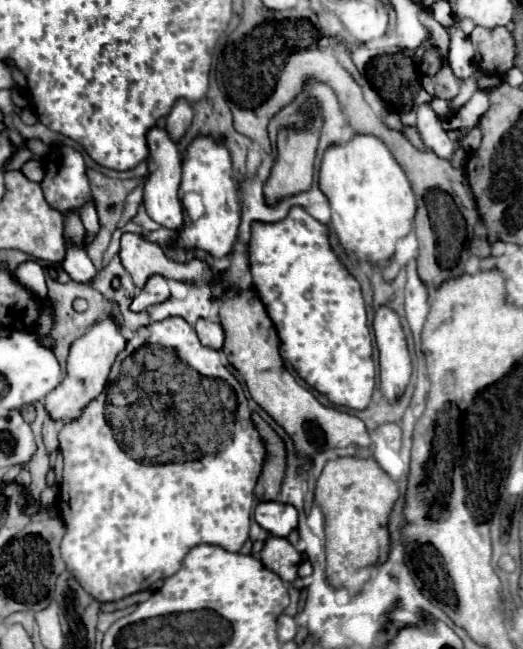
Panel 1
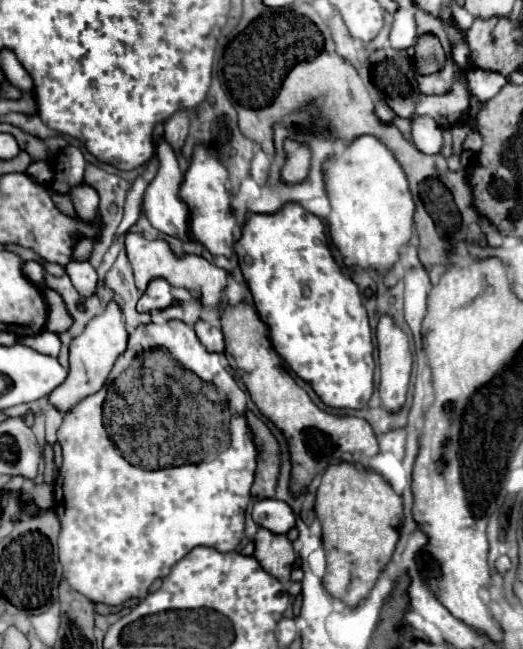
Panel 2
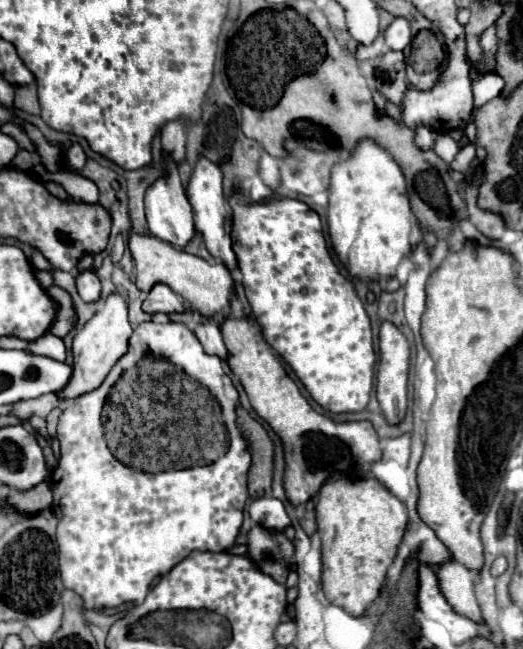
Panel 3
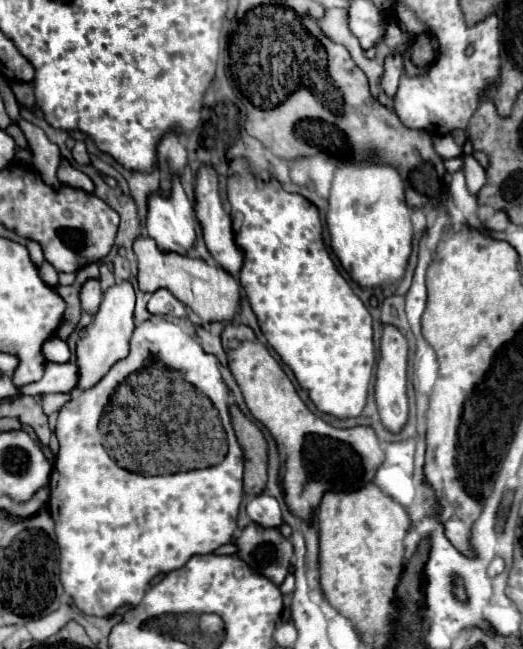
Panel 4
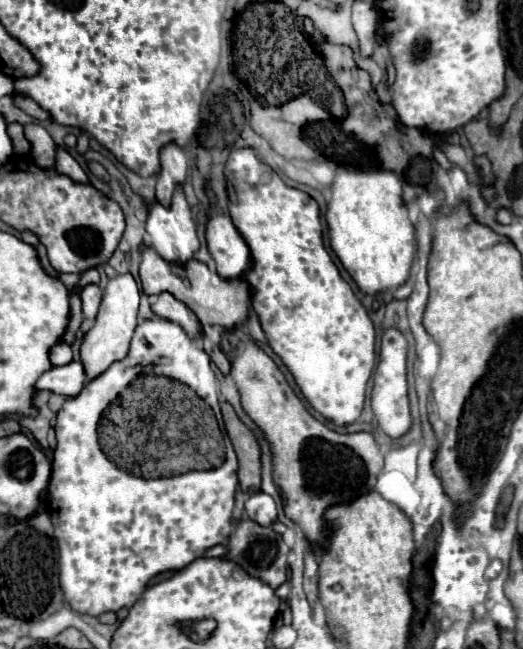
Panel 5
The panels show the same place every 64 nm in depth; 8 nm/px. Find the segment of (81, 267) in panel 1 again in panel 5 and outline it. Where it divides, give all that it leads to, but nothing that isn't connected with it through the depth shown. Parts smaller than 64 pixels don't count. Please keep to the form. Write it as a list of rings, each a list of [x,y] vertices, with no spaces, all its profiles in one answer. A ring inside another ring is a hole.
[[[88,284],[82,292],[80,292],[80,298],[82,298],[82,312],[88,320],[94,320],[96,314],[98,314],[98,306],[100,306],[100,298],[102,298],[102,292],[96,284]]]

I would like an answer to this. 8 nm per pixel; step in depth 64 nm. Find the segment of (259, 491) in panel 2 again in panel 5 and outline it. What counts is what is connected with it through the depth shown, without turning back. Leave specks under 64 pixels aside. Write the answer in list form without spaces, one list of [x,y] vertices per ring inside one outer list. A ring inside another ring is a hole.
[[[228,402],[220,404],[226,432],[238,456],[238,484],[246,494],[260,490],[260,446],[254,434],[240,422],[234,408]]]

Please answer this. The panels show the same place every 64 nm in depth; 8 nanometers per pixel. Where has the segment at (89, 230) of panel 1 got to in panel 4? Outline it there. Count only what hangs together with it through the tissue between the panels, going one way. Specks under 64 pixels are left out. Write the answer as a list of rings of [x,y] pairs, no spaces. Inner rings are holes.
[[[66,158],[60,160],[60,166],[58,166],[58,180],[62,184],[68,184],[72,188],[82,188],[86,192],[94,192],[94,184],[92,180],[82,172],[78,170],[76,166],[72,166]]]

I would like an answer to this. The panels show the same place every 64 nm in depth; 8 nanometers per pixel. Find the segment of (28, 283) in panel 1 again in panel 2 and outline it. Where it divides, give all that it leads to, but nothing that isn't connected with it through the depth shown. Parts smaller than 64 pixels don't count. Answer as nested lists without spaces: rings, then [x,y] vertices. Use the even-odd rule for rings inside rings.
[[[26,262],[26,264],[24,264],[24,274],[26,274],[38,288],[42,288],[44,268],[40,266],[40,262]]]

